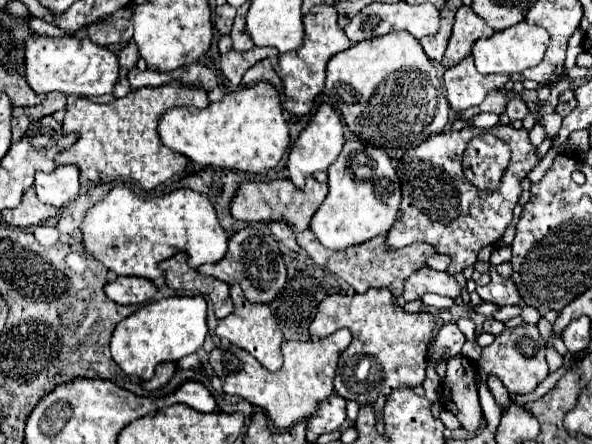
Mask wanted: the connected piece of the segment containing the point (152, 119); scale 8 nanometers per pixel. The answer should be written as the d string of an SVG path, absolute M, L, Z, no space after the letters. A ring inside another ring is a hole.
M172 80L164 86L158 86L158 88L140 88L140 90L132 90L128 92L124 98L118 98L118 100L112 100L108 104L94 104L86 98L72 98L66 106L66 116L62 120L62 128L64 134L76 133L78 134L78 140L74 146L62 150L58 156L56 156L56 164L74 164L80 168L80 174L88 180L114 180L114 178L134 178L142 184L142 188L145 190L152 190L166 182L168 178L172 178L174 174L182 172L184 166L186 166L186 156L182 154L176 154L172 152L170 148L166 148L162 144L162 140L158 138L158 132L156 132L156 126L158 126L158 118L164 110L168 108L176 108L176 106L196 106L196 108L204 108L208 106L210 100L208 100L208 94L204 88L200 86L184 86L180 84L178 80Z

